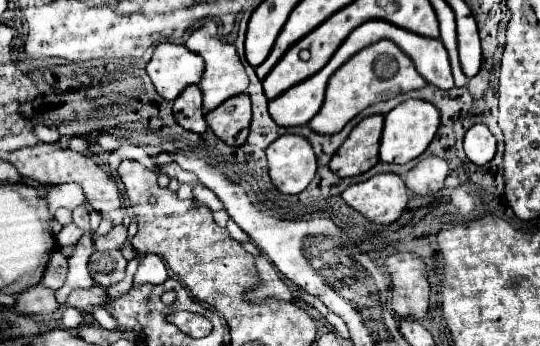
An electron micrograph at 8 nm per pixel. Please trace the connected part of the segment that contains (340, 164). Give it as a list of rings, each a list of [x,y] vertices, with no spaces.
[[[369,116],[361,120],[349,134],[349,138],[341,144],[335,156],[329,162],[329,168],[339,178],[359,176],[371,170],[377,164],[377,150],[381,140],[383,116]]]

